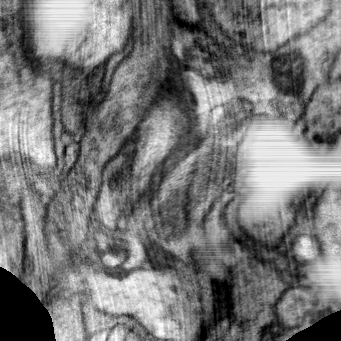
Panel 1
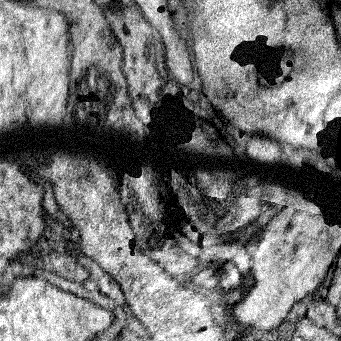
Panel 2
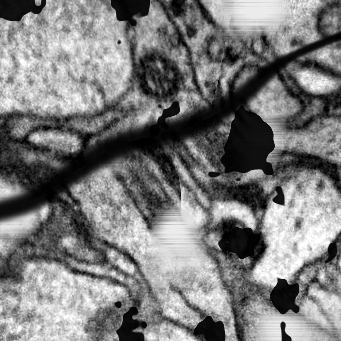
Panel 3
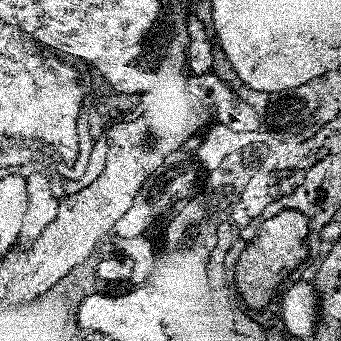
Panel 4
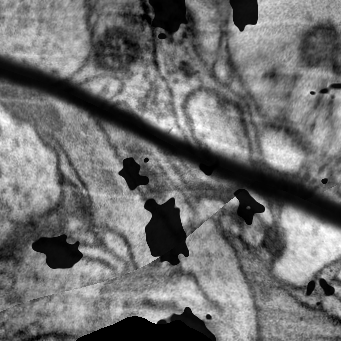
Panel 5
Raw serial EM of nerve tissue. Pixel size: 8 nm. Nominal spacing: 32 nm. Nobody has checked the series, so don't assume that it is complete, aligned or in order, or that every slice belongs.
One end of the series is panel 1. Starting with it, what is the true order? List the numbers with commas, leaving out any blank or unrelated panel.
1, 2, 3, 5, 4

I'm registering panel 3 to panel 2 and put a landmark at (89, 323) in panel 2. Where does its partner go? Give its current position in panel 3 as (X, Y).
(108, 300)

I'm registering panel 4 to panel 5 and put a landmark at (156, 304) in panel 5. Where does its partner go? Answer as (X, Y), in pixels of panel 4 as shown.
(26, 191)

